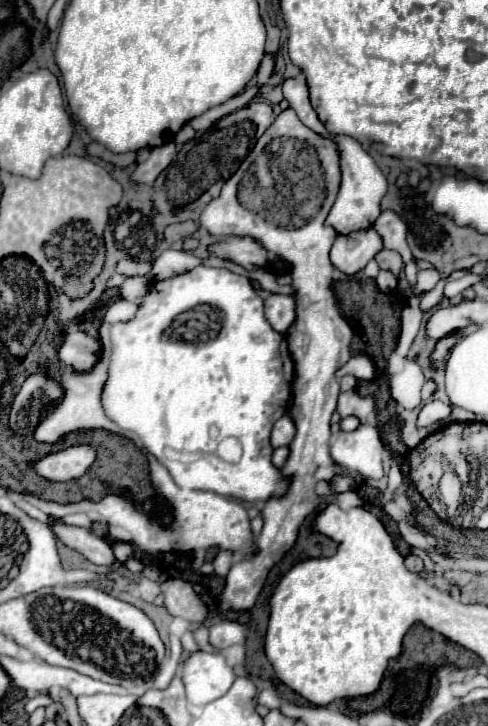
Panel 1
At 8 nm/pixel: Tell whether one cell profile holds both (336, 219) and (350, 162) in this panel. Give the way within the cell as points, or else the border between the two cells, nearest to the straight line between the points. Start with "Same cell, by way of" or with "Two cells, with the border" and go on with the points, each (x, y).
Same cell, by way of (348, 180)

